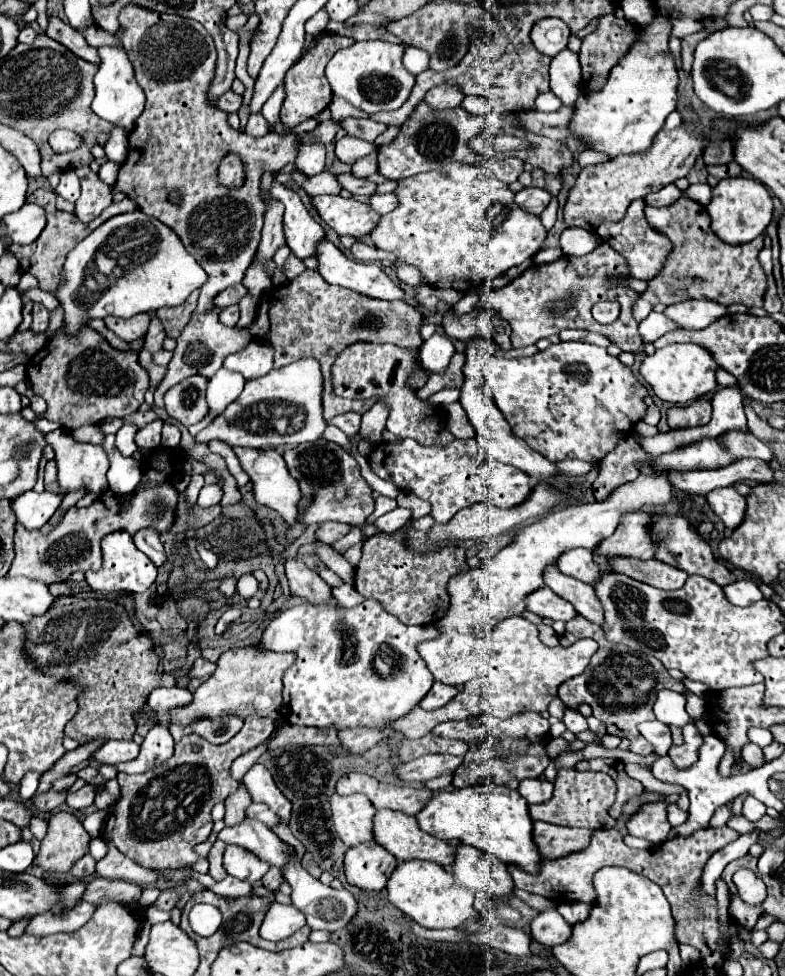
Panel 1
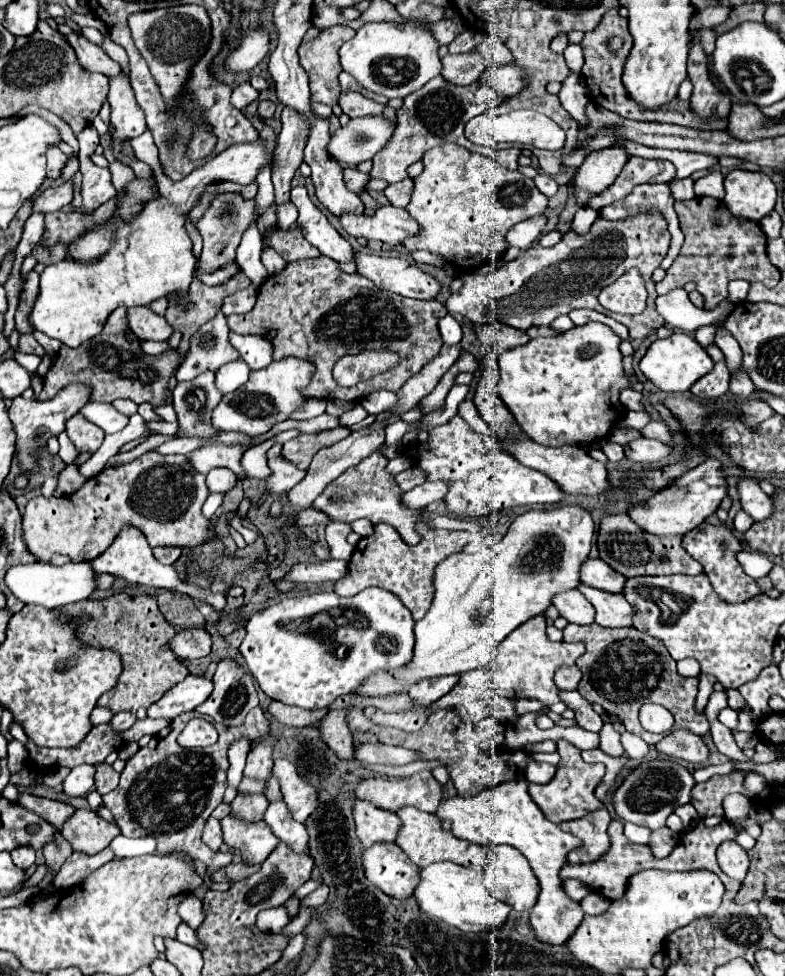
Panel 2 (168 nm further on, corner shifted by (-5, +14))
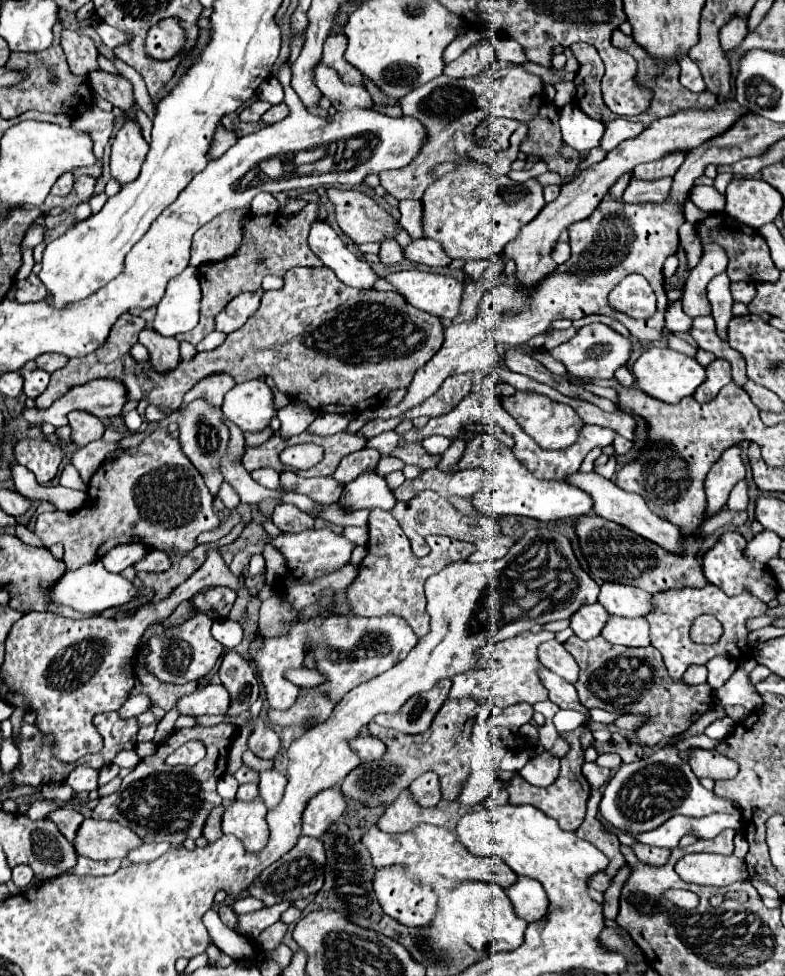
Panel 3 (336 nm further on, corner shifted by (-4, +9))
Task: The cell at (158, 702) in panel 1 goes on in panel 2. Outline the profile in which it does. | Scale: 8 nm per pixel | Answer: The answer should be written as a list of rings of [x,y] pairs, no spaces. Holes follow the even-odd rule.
[[[188,676],[176,684],[162,700],[148,708],[148,718],[176,718],[182,712],[190,712],[212,694],[214,684],[204,676]]]

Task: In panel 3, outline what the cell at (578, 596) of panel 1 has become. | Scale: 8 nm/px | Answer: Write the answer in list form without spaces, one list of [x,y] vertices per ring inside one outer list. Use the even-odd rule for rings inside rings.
[[[609,615],[609,621],[605,623],[601,635],[609,643],[617,643],[617,645],[631,645],[631,647],[649,645],[649,625],[643,617]]]

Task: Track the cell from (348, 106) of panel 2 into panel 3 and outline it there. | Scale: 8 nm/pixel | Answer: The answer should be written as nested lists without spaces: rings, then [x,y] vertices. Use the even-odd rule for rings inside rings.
[[[319,63],[315,69],[315,83],[321,89],[323,97],[327,97],[337,111],[349,111],[353,107],[373,109],[373,99],[369,97],[365,87],[345,85],[343,81],[339,81],[337,73],[323,63]]]

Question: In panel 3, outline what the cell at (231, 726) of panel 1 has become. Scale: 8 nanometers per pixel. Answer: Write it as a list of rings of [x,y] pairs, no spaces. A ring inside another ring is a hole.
[[[235,651],[223,655],[219,667],[219,679],[223,687],[229,691],[229,709],[227,717],[237,717],[247,711],[259,697],[259,679],[255,677],[249,661]]]

